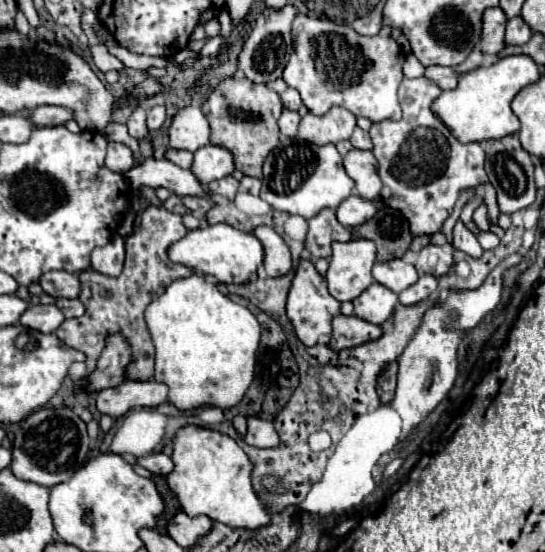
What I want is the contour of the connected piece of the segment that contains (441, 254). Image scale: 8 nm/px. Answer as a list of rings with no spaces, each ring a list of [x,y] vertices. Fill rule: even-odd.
[[[427,245],[419,253],[415,269],[419,275],[423,273],[423,275],[433,275],[433,277],[443,277],[451,271],[453,265],[455,265],[455,261],[453,261],[451,245],[445,245],[445,247]]]

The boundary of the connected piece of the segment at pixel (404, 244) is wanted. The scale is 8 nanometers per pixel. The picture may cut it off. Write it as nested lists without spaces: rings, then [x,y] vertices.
[[[379,203],[379,211],[373,219],[353,229],[357,239],[371,239],[377,245],[377,261],[389,261],[403,257],[411,245],[411,231],[407,219]]]

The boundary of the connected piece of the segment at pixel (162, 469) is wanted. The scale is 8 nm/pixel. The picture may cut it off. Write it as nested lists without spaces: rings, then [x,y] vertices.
[[[151,453],[149,457],[141,457],[137,463],[139,463],[141,467],[149,469],[153,475],[163,475],[163,477],[167,477],[167,475],[173,471],[173,461],[171,461],[171,457],[163,455],[163,453]]]

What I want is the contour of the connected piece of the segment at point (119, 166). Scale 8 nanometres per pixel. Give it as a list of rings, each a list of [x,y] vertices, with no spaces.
[[[111,143],[107,149],[107,157],[105,157],[105,165],[117,173],[127,173],[133,167],[133,155],[131,149],[123,143]]]

